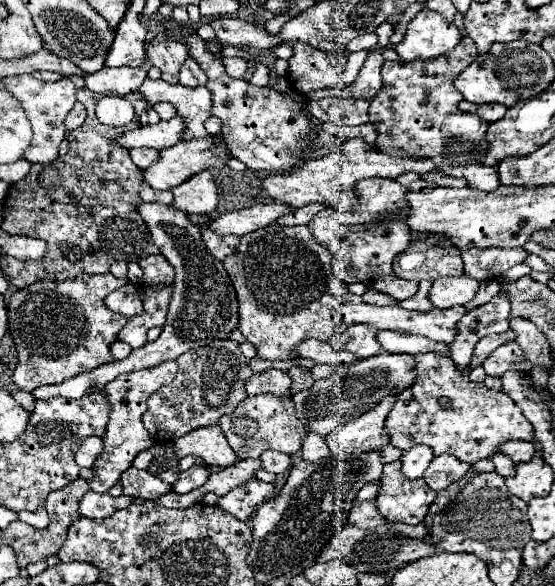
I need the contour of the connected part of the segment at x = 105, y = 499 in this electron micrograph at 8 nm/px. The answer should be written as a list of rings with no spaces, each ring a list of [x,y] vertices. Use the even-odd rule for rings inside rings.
[[[88,492],[80,502],[80,514],[86,518],[108,518],[120,508],[128,508],[134,502],[132,496],[110,496]]]

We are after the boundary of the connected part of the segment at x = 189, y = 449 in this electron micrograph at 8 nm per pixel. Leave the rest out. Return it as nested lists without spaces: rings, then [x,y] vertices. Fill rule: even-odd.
[[[218,424],[190,430],[186,436],[174,440],[172,448],[178,458],[192,454],[192,456],[200,456],[210,466],[218,466],[218,468],[226,468],[236,462],[236,454],[226,442]]]

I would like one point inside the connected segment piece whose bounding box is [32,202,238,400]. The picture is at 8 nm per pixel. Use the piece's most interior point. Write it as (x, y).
(203, 308)

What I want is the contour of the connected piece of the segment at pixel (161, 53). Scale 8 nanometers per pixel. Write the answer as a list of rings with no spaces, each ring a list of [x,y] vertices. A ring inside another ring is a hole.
[[[158,32],[152,42],[146,44],[146,54],[152,66],[162,72],[162,80],[166,80],[168,84],[178,84],[180,68],[188,58],[186,46],[169,39],[167,32]]]

